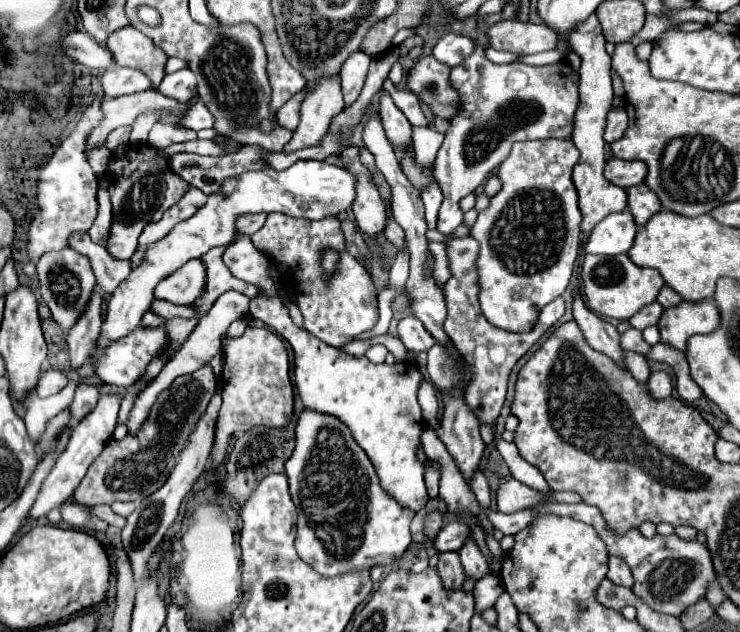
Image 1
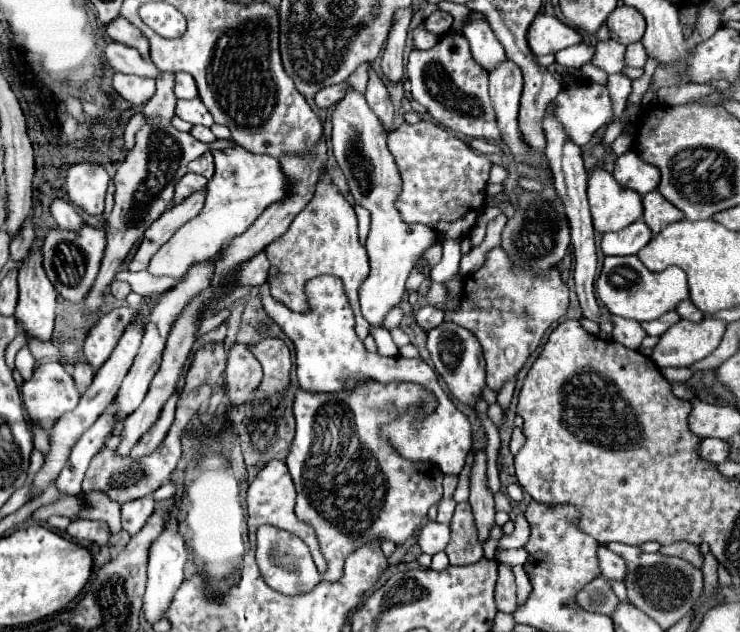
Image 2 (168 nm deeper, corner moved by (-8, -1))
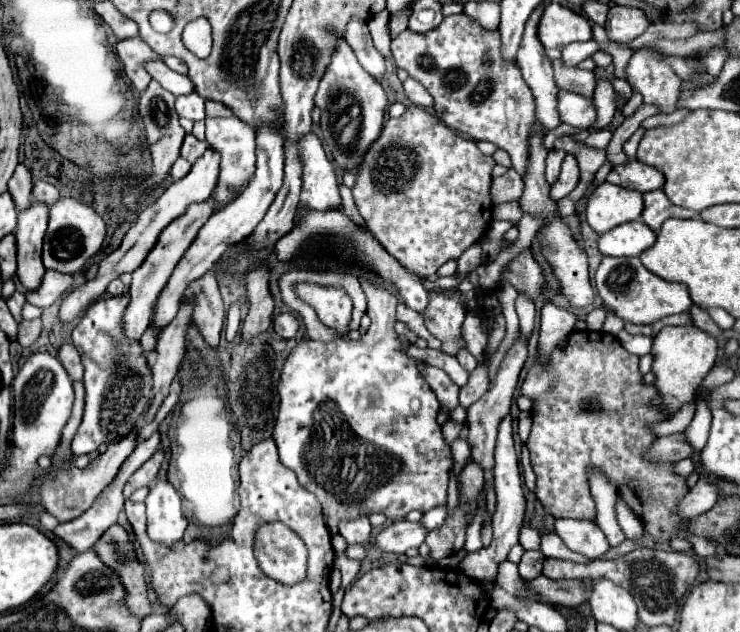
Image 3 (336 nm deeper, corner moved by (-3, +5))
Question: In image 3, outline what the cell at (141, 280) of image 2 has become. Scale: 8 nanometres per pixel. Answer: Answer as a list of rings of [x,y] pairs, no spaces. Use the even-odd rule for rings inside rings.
[[[46,271],[40,289],[26,293],[28,303],[36,305],[36,307],[48,307],[56,300],[62,299],[72,289],[73,278],[69,274],[61,273],[58,271]]]

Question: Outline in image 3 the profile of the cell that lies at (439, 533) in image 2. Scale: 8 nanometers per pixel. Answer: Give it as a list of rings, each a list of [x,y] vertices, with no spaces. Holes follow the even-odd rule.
[[[394,521],[380,531],[376,537],[376,547],[380,547],[384,553],[402,555],[410,547],[420,547],[426,541],[428,533],[430,531],[422,523]]]

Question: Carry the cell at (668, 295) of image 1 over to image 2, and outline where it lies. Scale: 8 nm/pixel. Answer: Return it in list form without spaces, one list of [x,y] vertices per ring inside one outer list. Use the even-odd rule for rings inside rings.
[[[683,301],[683,303],[679,303],[677,305],[677,313],[683,317],[683,319],[689,319],[689,321],[695,321],[695,323],[699,323],[705,315],[691,303],[691,301]]]

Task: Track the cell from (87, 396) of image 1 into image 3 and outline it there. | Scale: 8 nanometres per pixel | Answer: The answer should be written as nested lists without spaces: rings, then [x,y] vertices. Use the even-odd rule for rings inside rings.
[[[62,345],[58,349],[58,357],[64,365],[64,369],[68,371],[70,379],[72,381],[82,381],[82,375],[84,375],[84,367],[82,367],[82,357],[78,353],[78,349],[74,345]]]

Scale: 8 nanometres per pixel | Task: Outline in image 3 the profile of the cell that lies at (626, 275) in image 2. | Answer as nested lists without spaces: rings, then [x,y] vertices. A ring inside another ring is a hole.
[[[604,257],[596,271],[596,287],[604,305],[612,307],[620,319],[630,323],[654,323],[666,315],[688,311],[692,305],[686,285],[664,281],[650,273],[640,263],[640,257]],[[636,283],[640,283],[638,289],[630,291],[630,285]]]

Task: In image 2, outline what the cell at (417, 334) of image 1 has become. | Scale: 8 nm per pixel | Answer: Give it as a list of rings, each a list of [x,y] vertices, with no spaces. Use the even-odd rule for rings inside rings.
[[[425,305],[425,307],[421,307],[421,309],[417,311],[415,321],[417,321],[417,327],[421,327],[421,329],[427,333],[427,331],[431,331],[433,327],[437,327],[437,325],[443,321],[443,317],[445,317],[443,311]]]

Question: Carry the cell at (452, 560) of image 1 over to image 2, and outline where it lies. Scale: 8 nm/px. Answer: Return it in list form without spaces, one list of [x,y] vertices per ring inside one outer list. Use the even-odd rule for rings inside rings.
[[[457,503],[455,515],[449,523],[451,539],[445,553],[451,563],[477,563],[483,557],[483,547],[477,539],[475,519],[471,515],[469,503]]]

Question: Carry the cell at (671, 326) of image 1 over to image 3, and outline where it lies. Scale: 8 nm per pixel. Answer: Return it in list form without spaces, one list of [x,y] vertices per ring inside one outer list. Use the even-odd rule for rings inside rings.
[[[684,325],[684,327],[664,327],[656,337],[652,345],[652,373],[656,375],[656,387],[660,393],[660,403],[666,405],[670,413],[674,413],[680,405],[694,401],[694,391],[702,383],[702,379],[708,375],[708,371],[714,367],[718,353],[716,339],[698,329],[696,325]]]

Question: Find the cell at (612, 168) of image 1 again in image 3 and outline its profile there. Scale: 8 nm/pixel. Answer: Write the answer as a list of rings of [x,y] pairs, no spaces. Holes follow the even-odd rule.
[[[628,161],[624,165],[616,165],[610,171],[610,175],[606,177],[606,181],[620,185],[620,187],[626,187],[626,189],[646,193],[646,191],[660,189],[666,179],[656,167],[644,165],[640,161]]]

